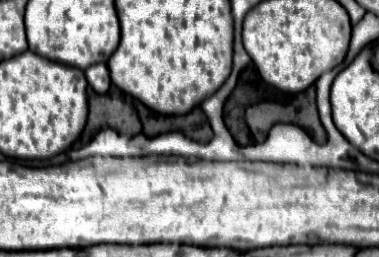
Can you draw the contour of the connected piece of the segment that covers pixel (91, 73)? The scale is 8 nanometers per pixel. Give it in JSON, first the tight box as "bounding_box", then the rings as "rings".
{"bounding_box":[86,62,110,94],"rings":[[[104,62],[92,64],[90,68],[86,68],[86,78],[88,78],[88,84],[98,94],[106,94],[108,92],[108,88],[110,88],[110,74],[108,74],[108,66]]]}

